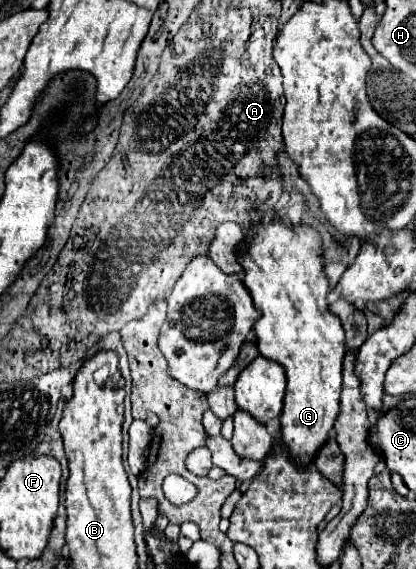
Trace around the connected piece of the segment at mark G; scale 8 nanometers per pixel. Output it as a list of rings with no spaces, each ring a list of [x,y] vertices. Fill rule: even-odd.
[[[251,213],[253,217],[253,233],[255,237],[247,235],[247,245],[241,249],[239,261],[243,261],[245,269],[245,287],[249,289],[253,303],[261,317],[255,323],[255,335],[257,335],[257,347],[259,353],[271,361],[277,361],[287,375],[287,391],[281,411],[281,441],[289,451],[291,461],[295,461],[301,467],[309,467],[315,461],[315,455],[319,449],[327,443],[329,431],[333,429],[333,423],[339,413],[339,395],[341,395],[341,369],[343,369],[343,357],[347,353],[345,349],[345,333],[341,327],[341,321],[329,311],[327,307],[327,291],[329,283],[323,275],[323,263],[321,263],[321,239],[317,231],[309,227],[285,227],[279,219],[271,221],[267,227],[261,227],[261,217],[257,213]]]

